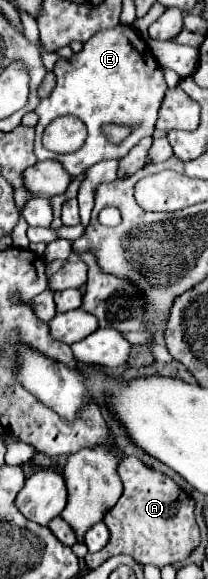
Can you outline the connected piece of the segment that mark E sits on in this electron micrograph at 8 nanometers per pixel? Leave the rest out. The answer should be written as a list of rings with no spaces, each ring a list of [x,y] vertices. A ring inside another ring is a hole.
[[[121,23],[109,29],[101,29],[83,45],[81,53],[55,65],[53,73],[57,77],[57,85],[53,93],[47,99],[41,99],[39,107],[35,109],[35,113],[39,115],[39,123],[35,127],[35,155],[39,161],[55,159],[65,165],[71,177],[75,177],[103,159],[121,159],[143,137],[153,135],[157,111],[167,85],[157,59],[133,31],[135,29],[131,25]],[[65,115],[73,115],[85,123],[87,139],[77,153],[57,155],[43,147],[41,137],[45,127],[53,119]],[[103,125],[129,125],[131,133],[121,143],[111,143],[103,133]]]

